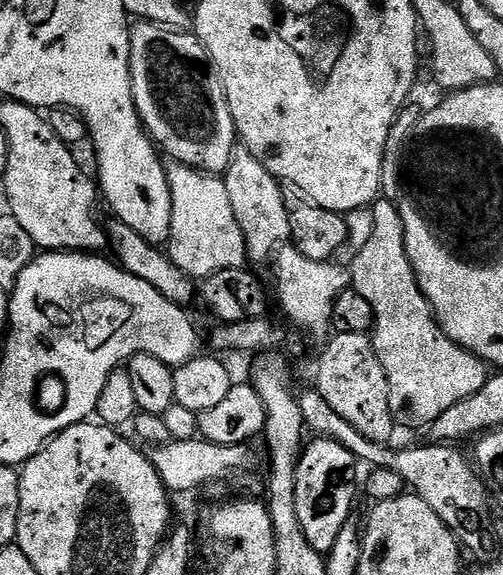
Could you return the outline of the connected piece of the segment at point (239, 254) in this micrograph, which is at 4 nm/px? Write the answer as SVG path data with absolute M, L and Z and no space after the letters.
M175 162L169 163L167 169L172 195L172 234L166 251L178 270L193 278L203 278L218 274L218 270L245 267L246 242L234 218L234 206L230 206L230 194L226 194L223 179Z

